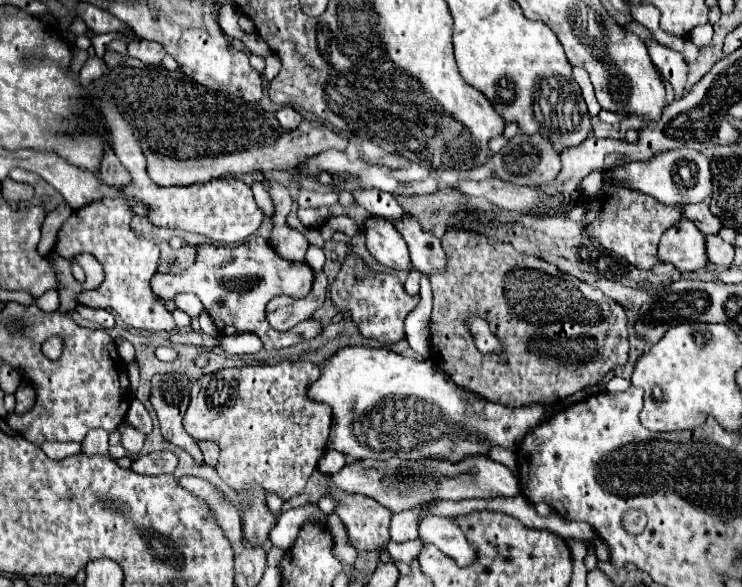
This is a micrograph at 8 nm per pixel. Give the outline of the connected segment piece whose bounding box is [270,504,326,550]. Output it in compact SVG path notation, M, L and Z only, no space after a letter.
M306 504L302 508L294 508L294 510L280 514L280 518L276 520L276 526L270 530L272 546L286 550L286 546L290 546L292 538L298 534L298 528L308 520L326 522L326 516L318 510L316 504Z

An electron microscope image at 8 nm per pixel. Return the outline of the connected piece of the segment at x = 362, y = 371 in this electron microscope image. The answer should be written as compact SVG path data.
M344 346L340 350L336 350L324 364L322 364L322 372L320 372L320 378L316 382L312 382L308 388L306 388L306 396L312 400L312 402L324 402L332 408L332 414L334 414L334 430L332 432L338 432L338 434L330 434L330 442L328 442L328 448L332 450L338 450L354 460L388 460L388 458L402 458L402 460L420 460L420 458L448 458L448 460L460 460L464 458L466 454L488 454L490 446L492 444L498 444L498 446L504 446L504 448L510 448L510 450L516 450L516 438L520 438L520 434L524 434L524 430L530 430L532 426L540 424L544 418L546 418L546 412L548 412L548 406L544 404L532 404L532 406L520 406L520 408L504 408L504 406L496 406L496 404L490 404L490 402L484 402L478 394L472 394L468 390L460 390L452 380L448 380L448 376L440 374L440 370L436 370L436 366L432 362L416 362L412 358L404 358L396 352L392 352L390 348L386 346L378 346L378 348L370 348L370 346Z

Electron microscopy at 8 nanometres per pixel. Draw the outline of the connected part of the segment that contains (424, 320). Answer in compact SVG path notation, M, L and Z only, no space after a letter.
M428 278L420 280L420 306L406 318L406 340L410 348L422 358L430 360L430 312L432 312L432 288Z

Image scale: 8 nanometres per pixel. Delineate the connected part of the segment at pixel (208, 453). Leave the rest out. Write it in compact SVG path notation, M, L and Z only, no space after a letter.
M198 442L198 448L202 450L204 454L204 464L208 466L214 466L218 462L218 452L220 452L220 446L216 442Z

